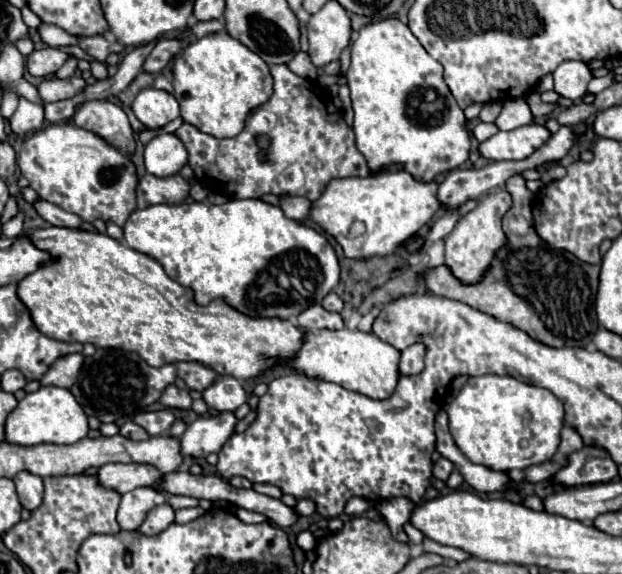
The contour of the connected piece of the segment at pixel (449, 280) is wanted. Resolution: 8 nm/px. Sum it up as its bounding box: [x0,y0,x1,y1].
[418,175,600,347]

